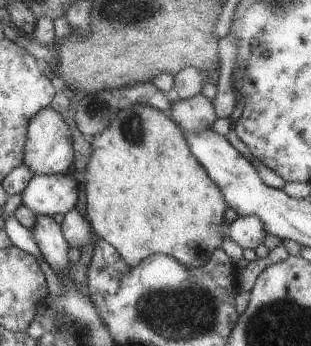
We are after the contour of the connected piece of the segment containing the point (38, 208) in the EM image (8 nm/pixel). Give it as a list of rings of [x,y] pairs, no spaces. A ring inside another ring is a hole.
[[[73,170],[63,175],[37,174],[20,193],[21,203],[35,215],[64,215],[75,207],[78,189]]]

